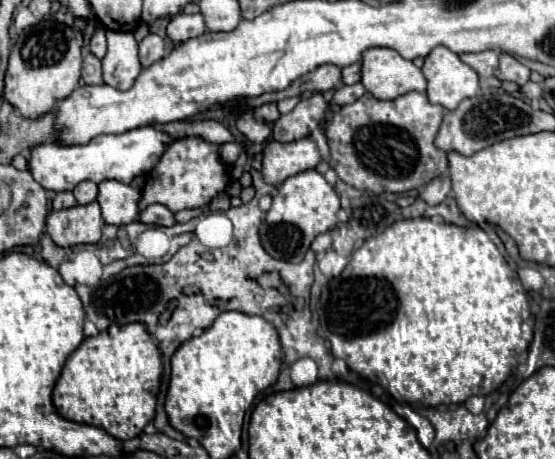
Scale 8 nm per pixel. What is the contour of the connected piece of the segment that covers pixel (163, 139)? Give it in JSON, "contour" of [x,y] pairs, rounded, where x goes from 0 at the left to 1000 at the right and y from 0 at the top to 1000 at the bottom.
{"contour":[[[268,272],[236,281],[214,294],[178,294],[153,316],[114,316],[110,307],[74,312],[56,325],[52,373],[70,403],[99,420],[132,416],[146,394],[157,394],[157,390],[171,399],[182,399],[189,390],[236,399],[240,386],[265,381],[286,355],[286,342],[294,338],[305,312],[308,312],[308,298],[301,290],[290,290]]]}

